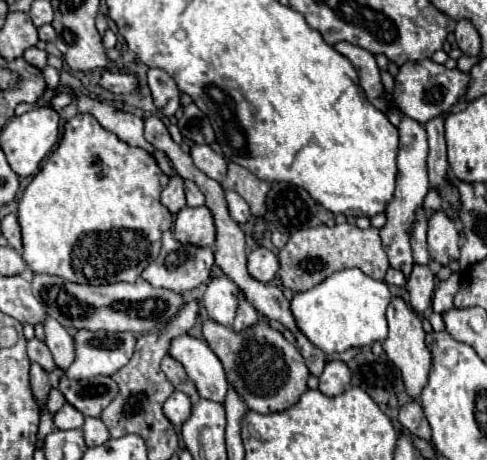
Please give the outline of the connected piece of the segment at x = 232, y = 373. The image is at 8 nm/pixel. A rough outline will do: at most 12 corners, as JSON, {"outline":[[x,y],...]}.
{"outline":[[267,319],[201,327],[229,385],[257,413],[307,389],[303,355]]}

